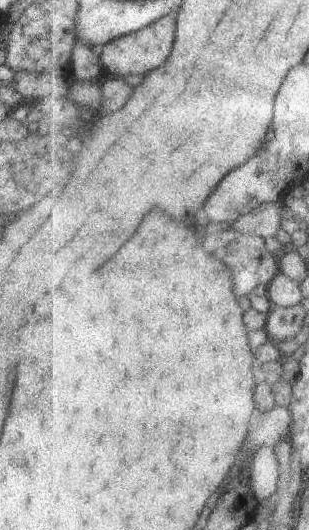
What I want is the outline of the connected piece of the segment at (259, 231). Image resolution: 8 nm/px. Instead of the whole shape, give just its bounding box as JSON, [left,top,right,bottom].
[228,201,286,238]

